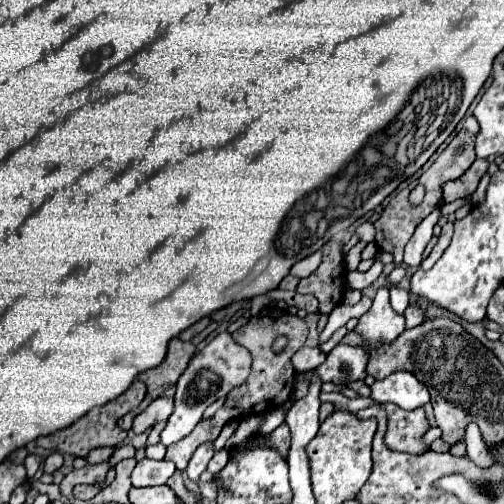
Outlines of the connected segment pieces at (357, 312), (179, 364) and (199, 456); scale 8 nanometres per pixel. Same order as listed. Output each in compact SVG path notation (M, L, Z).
M361 297L361 301L359 301L357 305L353 305L353 307L349 307L349 305L345 303L336 305L328 317L325 329L321 331L319 343L327 341L327 337L331 337L333 331L345 326L345 323L347 323L351 317L361 317L361 315L367 313L367 311L369 311L369 299L367 299L367 297Z
M177 337L169 341L169 351L167 351L165 361L159 367L149 369L149 371L145 371L145 373L139 375L139 379L145 381L145 385L147 385L147 397L143 399L143 402L135 410L135 413L129 412L125 417L119 419L119 427L121 429L129 431L132 427L133 419L139 413L143 412L153 399L157 399L159 395L163 395L171 385L177 383L177 379L185 371L189 359L193 357L193 353L195 353L195 345L191 341L185 343L185 341L177 339Z
M203 443L201 449L197 449L197 451L193 453L193 457L191 457L189 465L187 465L187 475L189 475L191 481L197 481L199 475L207 469L207 463L211 461L213 453L215 453L215 451L213 451L213 443Z

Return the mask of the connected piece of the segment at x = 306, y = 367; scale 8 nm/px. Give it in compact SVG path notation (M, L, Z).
M301 347L295 355L293 355L293 367L297 371L311 371L315 367L319 367L325 361L325 353L319 347Z

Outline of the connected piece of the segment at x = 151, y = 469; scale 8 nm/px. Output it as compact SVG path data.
M145 457L143 461L137 463L137 467L133 469L131 481L133 487L153 487L153 485L165 485L167 479L175 473L175 465L171 461L155 461Z

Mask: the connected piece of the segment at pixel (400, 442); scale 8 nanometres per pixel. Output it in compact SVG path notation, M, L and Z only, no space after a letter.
M393 403L383 405L387 411L387 433L385 433L385 445L395 451L403 453L423 453L427 451L425 443L421 441L423 433L429 429L429 423L425 419L423 407L405 411Z

